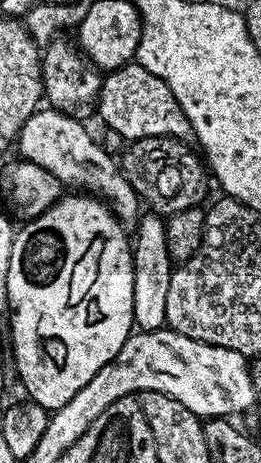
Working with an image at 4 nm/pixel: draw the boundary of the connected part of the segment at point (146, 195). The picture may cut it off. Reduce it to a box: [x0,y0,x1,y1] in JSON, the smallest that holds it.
[122,137,210,217]

